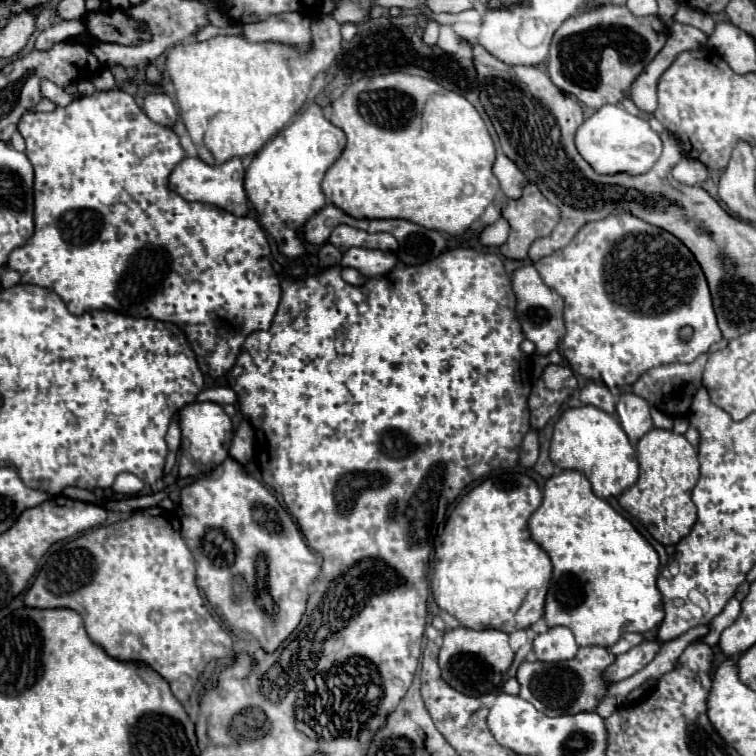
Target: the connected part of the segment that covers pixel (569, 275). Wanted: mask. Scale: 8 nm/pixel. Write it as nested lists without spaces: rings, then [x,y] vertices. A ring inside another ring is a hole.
[[[628,212],[584,224],[566,248],[540,258],[534,266],[538,274],[542,268],[544,284],[564,298],[566,336],[558,350],[566,356],[574,372],[588,380],[600,378],[608,388],[632,386],[642,372],[654,366],[672,362],[690,364],[722,338],[708,282],[692,252],[670,232]],[[684,326],[694,330],[688,340],[680,338],[680,328]]]

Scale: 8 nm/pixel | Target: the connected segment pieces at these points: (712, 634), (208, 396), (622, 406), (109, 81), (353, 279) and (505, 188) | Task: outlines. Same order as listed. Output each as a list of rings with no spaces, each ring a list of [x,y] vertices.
[[[732,598],[732,600],[724,606],[724,610],[710,622],[710,632],[708,632],[702,640],[704,640],[706,644],[710,644],[710,646],[718,644],[718,638],[720,638],[722,630],[728,628],[728,626],[738,618],[738,614],[740,614],[740,602],[738,602],[736,598]]]
[[[218,386],[218,388],[208,388],[208,390],[202,390],[198,394],[198,400],[204,402],[204,400],[210,400],[210,402],[218,402],[218,404],[236,404],[238,402],[238,396],[234,394],[232,388],[224,388],[224,386]]]
[[[626,392],[620,396],[616,404],[616,414],[624,432],[632,442],[640,440],[654,426],[650,418],[650,402],[646,402],[646,398],[634,392]]]
[[[102,70],[102,72],[98,72],[98,74],[94,76],[92,82],[94,82],[96,90],[112,90],[112,88],[114,88],[114,76],[112,76],[110,70]]]
[[[344,268],[342,270],[342,278],[346,280],[346,282],[350,282],[352,286],[360,286],[360,284],[364,284],[368,278],[366,276],[362,276],[358,270],[354,270],[354,268]]]
[[[498,154],[496,156],[496,164],[492,168],[494,176],[498,178],[500,182],[500,188],[502,192],[512,198],[512,200],[518,200],[522,196],[522,188],[524,188],[524,174],[518,170],[518,166],[504,154]]]

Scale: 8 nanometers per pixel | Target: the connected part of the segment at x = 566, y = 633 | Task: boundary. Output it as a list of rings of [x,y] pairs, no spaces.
[[[556,626],[534,640],[534,652],[540,662],[562,662],[576,656],[578,646],[574,634],[568,628]]]

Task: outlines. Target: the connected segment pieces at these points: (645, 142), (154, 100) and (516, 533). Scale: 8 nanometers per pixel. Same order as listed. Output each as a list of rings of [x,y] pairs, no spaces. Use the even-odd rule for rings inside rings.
[[[606,104],[586,118],[576,130],[576,148],[596,174],[638,176],[648,172],[660,158],[662,140],[646,120],[628,114],[624,108],[620,108],[620,104]]]
[[[164,92],[146,96],[144,98],[144,112],[148,114],[148,118],[152,122],[162,124],[162,126],[172,126],[178,118],[178,110],[176,110],[172,98]]]
[[[518,472],[486,478],[462,496],[446,520],[442,544],[434,554],[432,594],[440,610],[456,616],[466,628],[496,628],[508,634],[542,618],[552,562],[528,532],[528,518],[540,502],[538,484]]]

